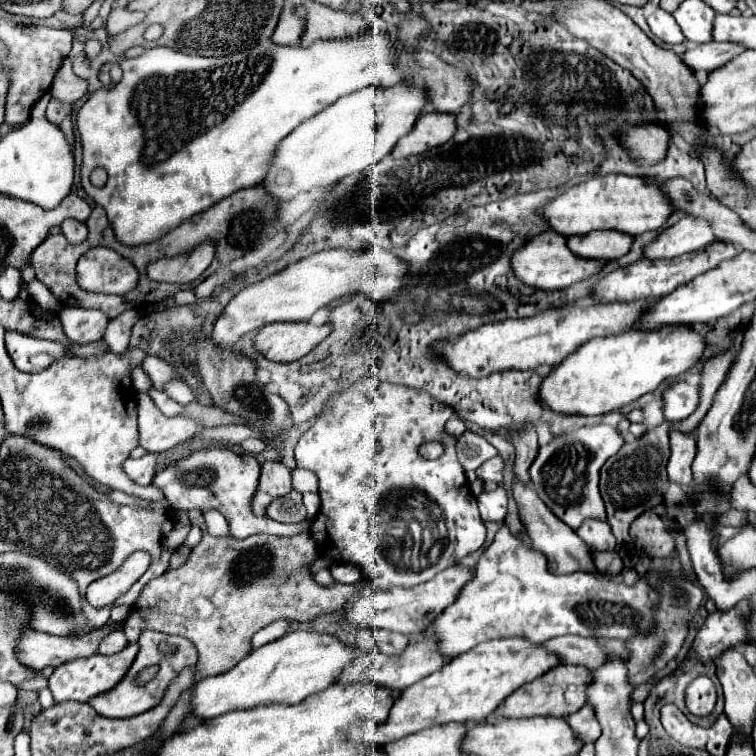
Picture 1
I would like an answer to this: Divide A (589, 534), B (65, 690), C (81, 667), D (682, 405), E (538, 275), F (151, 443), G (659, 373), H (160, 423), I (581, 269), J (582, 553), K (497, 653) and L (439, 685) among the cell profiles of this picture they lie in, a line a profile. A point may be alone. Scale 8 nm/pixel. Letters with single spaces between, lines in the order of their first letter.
A
B C
D
E I
F H
G
J
K L

